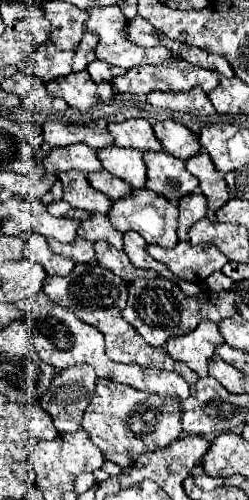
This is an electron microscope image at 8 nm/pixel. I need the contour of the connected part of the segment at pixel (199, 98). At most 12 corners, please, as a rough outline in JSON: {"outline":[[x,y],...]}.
{"outline":[[201,86],[187,92],[151,92],[157,108],[213,116],[215,108]]}

